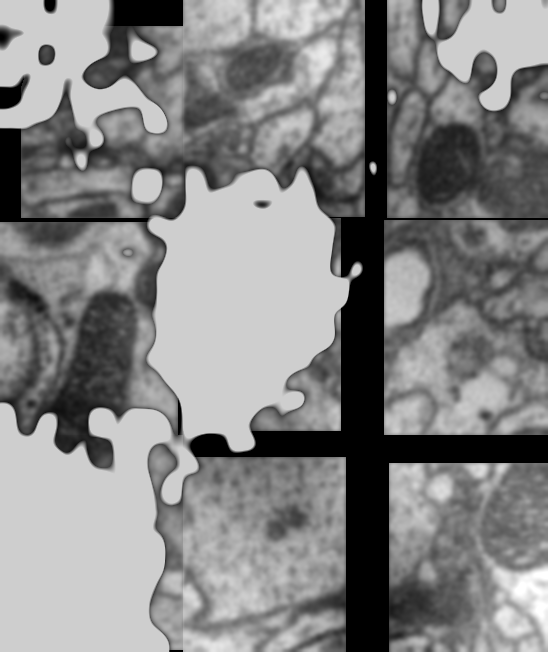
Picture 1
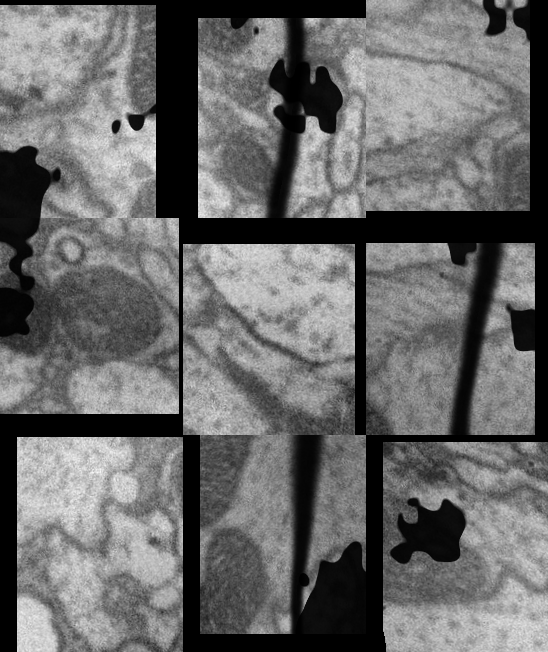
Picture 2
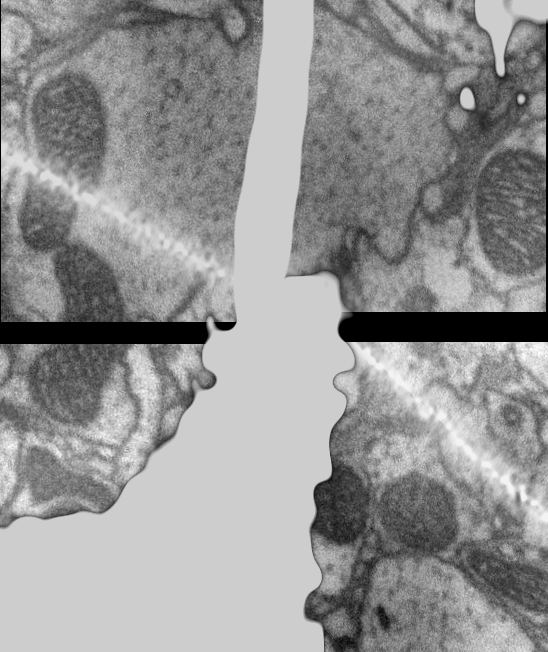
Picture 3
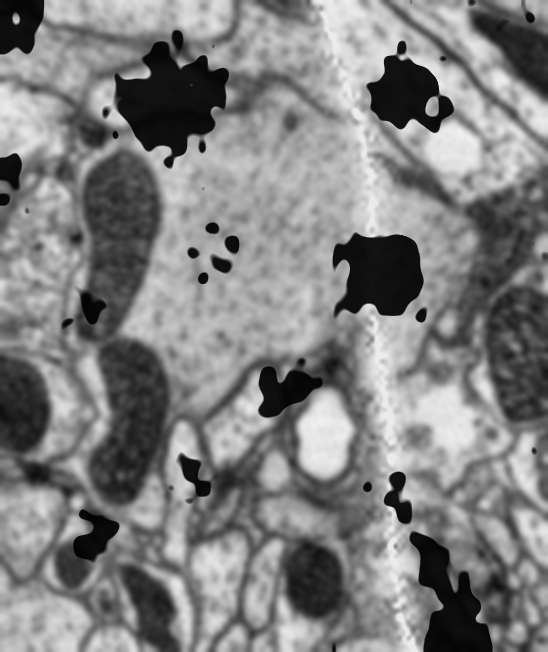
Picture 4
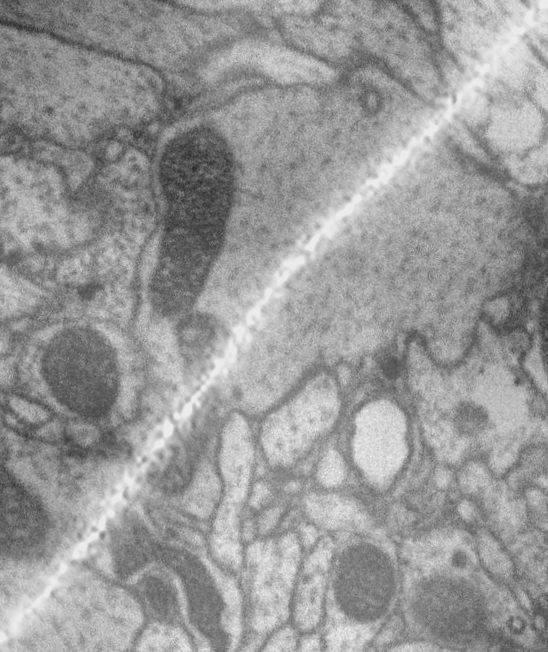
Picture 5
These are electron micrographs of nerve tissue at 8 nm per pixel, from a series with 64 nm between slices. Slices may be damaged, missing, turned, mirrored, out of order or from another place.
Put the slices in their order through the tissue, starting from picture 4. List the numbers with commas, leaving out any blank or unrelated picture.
4, 5, 3, 1, 2

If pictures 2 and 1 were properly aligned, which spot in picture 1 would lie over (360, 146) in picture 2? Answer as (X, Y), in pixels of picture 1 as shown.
(420, 134)

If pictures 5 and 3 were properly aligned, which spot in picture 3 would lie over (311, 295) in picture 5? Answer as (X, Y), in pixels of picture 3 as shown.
(206, 200)

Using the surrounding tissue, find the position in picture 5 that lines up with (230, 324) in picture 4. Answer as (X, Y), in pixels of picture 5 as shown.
(289, 316)

